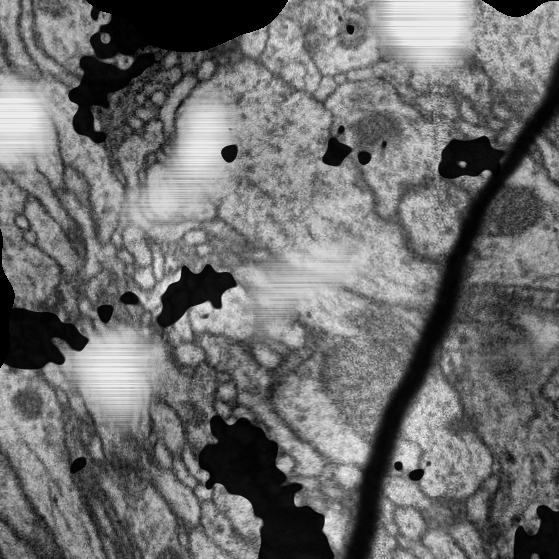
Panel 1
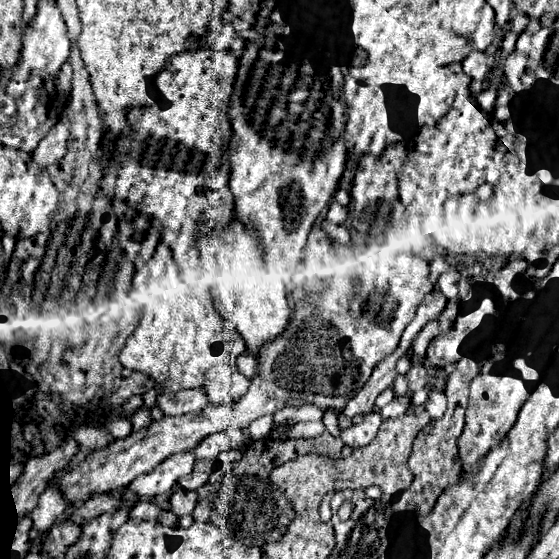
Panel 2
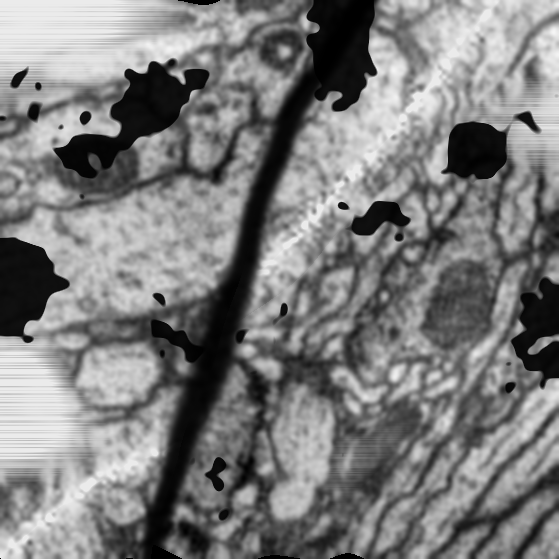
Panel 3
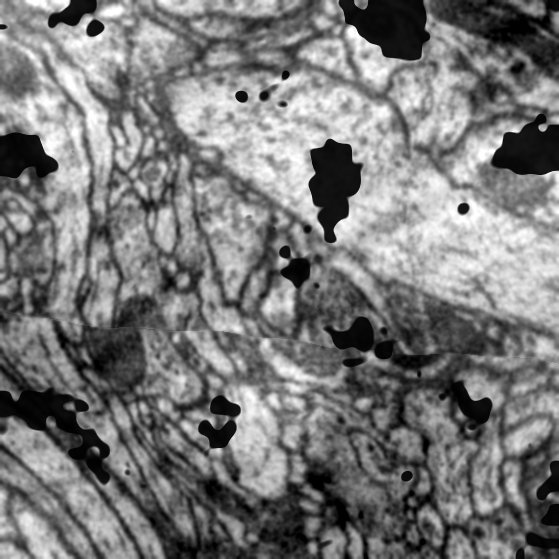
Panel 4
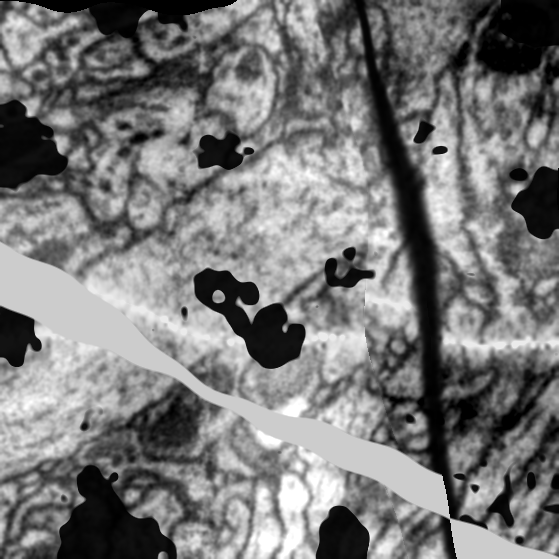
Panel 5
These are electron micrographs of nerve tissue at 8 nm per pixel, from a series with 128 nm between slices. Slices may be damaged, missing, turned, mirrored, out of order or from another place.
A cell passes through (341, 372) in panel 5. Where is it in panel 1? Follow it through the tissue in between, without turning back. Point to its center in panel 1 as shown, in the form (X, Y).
(283, 329)

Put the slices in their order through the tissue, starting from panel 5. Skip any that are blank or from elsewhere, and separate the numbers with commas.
5, 4, 3, 1, 2

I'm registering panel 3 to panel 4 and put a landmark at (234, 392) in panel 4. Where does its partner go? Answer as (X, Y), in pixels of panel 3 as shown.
(317, 346)

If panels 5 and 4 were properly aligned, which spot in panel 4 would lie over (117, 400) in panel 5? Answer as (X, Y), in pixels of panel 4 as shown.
(502, 297)

